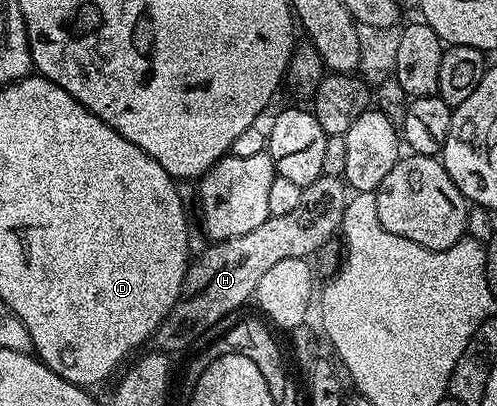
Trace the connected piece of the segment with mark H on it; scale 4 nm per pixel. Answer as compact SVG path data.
M319 177L314 179L302 189L302 203L294 207L294 211L289 211L287 215L269 217L266 223L254 227L250 235L238 235L238 239L226 239L209 244L208 250L200 258L193 260L188 266L184 276L184 286L180 292L181 298L176 302L176 306L166 315L166 319L157 327L154 334L154 341L163 352L175 355L179 349L184 349L187 345L192 345L207 329L212 329L223 317L231 315L235 309L240 309L244 304L253 300L258 279L274 267L274 263L282 263L282 259L308 259L311 253L316 253L332 236L341 232L344 223L344 209L348 206L350 193L345 182L338 177Z

